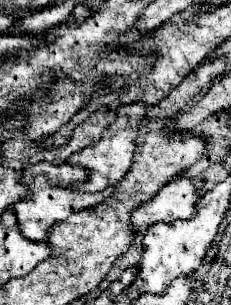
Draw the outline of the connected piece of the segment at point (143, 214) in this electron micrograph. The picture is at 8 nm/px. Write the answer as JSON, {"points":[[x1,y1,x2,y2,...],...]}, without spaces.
{"points":[[180,176,172,182,168,182,152,200,142,204,132,212,132,228,136,232,146,232,148,226,156,222,172,222,178,218,192,218,194,216,194,204,198,202,194,184]]}

